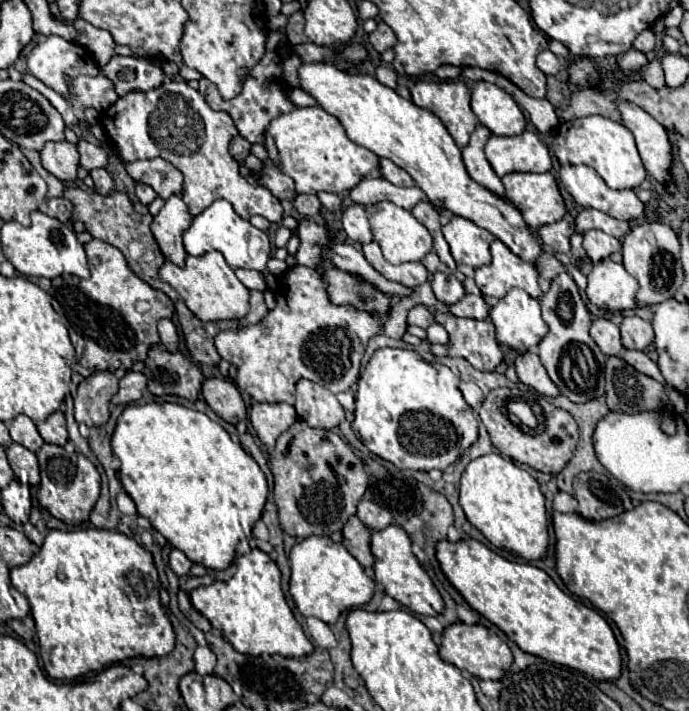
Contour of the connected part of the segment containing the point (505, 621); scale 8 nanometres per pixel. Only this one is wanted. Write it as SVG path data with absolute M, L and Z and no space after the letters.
M472 538L438 542L436 558L466 602L496 624L520 650L580 670L600 682L620 678L622 656L610 624L596 610L562 592L544 570L524 562L508 562Z

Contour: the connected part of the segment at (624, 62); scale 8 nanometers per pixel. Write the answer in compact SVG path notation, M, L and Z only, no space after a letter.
M628 50L622 56L618 56L618 66L624 72L640 72L646 64L648 64L646 56L642 52L638 52L638 50Z

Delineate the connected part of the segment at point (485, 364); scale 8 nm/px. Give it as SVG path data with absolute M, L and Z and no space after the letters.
M436 310L434 316L436 316L436 322L442 324L450 334L450 342L446 346L432 344L434 356L460 356L460 358L466 358L476 370L482 370L482 372L492 372L504 360L500 344L494 336L494 324L490 320L456 318L456 316L450 316L450 312L442 312L442 310Z

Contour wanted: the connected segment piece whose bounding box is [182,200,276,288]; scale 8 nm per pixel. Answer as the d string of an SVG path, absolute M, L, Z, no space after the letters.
M226 200L212 202L204 212L200 212L192 220L190 228L184 232L182 238L184 238L184 248L186 248L186 252L190 256L202 256L202 254L206 254L210 250L218 250L218 252L224 254L226 264L230 268L258 270L258 272L262 272L266 276L270 286L274 284L274 288L276 288L276 276L270 274L270 270L266 268L266 262L270 258L270 240L268 240L268 236L262 230L254 228L248 220L242 220L234 212L230 202L226 202Z

